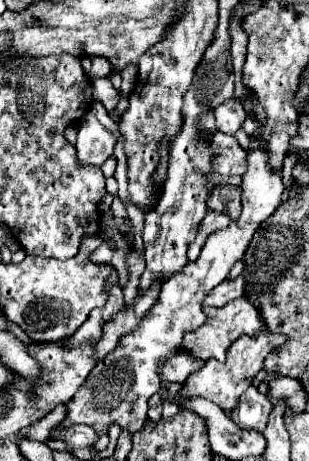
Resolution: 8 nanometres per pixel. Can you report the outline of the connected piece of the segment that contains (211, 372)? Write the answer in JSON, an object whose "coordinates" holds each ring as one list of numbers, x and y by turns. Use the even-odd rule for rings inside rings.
{"coordinates":[[259,331,255,335,241,335,237,341,231,343,231,349,227,351,227,359,225,363,219,361,207,361,199,371,193,371,181,393,177,393,177,397,181,399,189,399,189,397,203,397,209,399,213,403,217,403,221,409,225,409,227,413,231,413,239,401,239,397,247,391,247,387,253,383,255,375,263,369,263,361,269,353,273,353,277,347,281,347,285,343,285,337,281,335,273,335,267,331]]}

